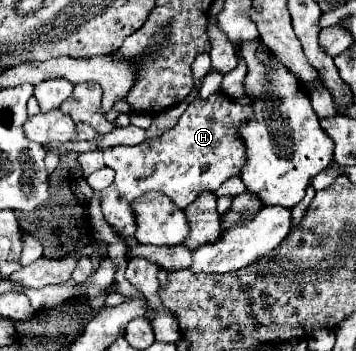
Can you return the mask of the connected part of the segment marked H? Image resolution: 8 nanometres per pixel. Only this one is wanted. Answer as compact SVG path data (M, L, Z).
M223 92L199 98L187 106L179 122L159 138L147 140L137 146L115 146L105 150L105 164L115 170L111 186L101 190L101 208L105 220L121 232L123 238L135 234L137 222L131 204L147 192L161 192L169 196L177 208L187 208L197 194L215 192L225 180L239 176L245 162L245 144L239 128L253 116L253 108L233 102Z

